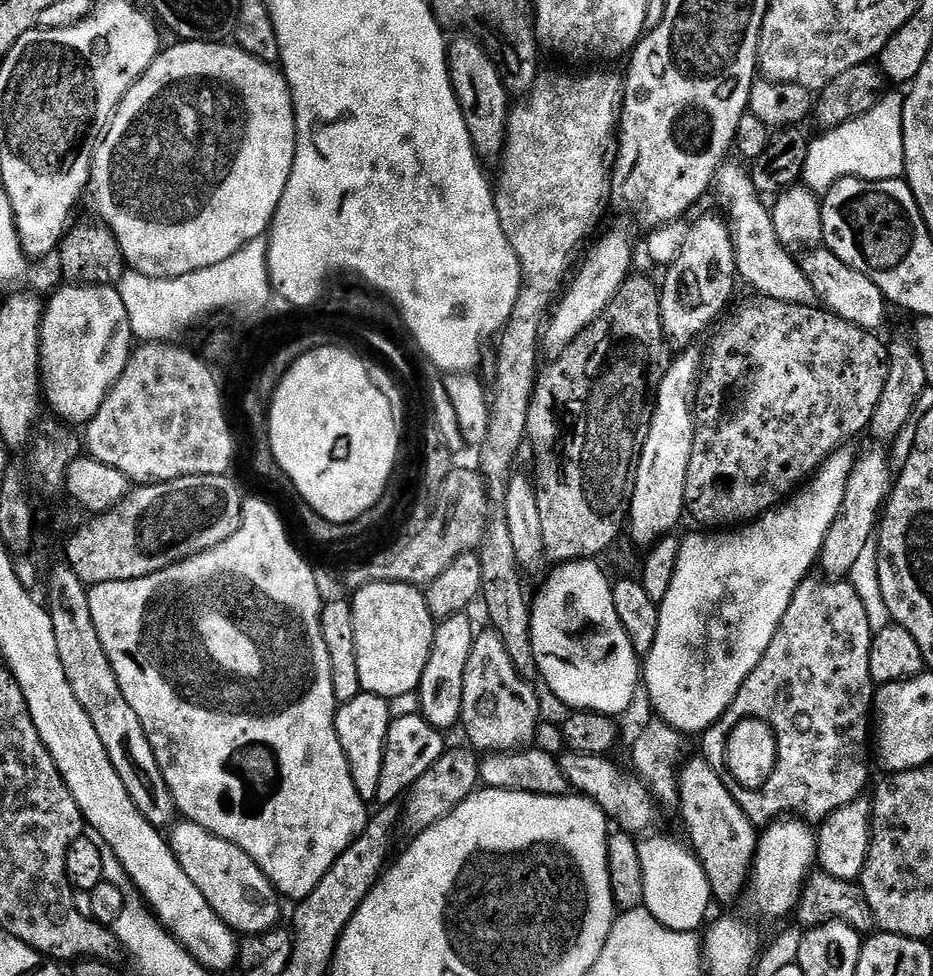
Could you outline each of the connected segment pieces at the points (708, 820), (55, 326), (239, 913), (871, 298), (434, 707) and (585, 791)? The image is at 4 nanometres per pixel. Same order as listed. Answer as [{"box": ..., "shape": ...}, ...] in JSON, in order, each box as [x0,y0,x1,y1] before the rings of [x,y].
[{"box":[678,759,758,904],"shape":[[[707,759],[690,760],[678,772],[678,809],[688,823],[687,839],[700,865],[706,870],[713,897],[719,903],[721,900],[724,904],[732,904],[749,887],[756,863],[758,828],[731,796],[730,790],[713,770],[711,763]]]},{"box":[40,284,134,425],"shape":[[[73,284],[60,286],[51,293],[52,301],[47,301],[44,312],[44,321],[40,324],[40,375],[44,381],[44,398],[49,409],[52,408],[57,412],[61,421],[67,422],[69,425],[80,424],[87,425],[88,421],[94,418],[94,414],[98,414],[98,410],[102,406],[102,402],[107,398],[108,391],[118,382],[124,367],[128,364],[128,358],[134,351],[134,337],[132,335],[132,327],[128,321],[126,314],[126,306],[122,306],[122,298],[119,291],[115,287],[105,286],[103,284]]]},{"box":[171,822,282,936],"shape":[[[180,822],[171,829],[172,852],[182,870],[202,890],[202,898],[210,902],[233,931],[239,935],[260,936],[279,927],[282,918],[282,897],[266,873],[238,846],[215,836],[210,830],[191,822]]]},{"box":[802,246,890,330],"shape":[[[823,246],[813,247],[803,254],[805,254],[804,260],[802,256],[804,277],[808,279],[810,286],[814,286],[819,303],[831,315],[842,318],[859,328],[880,330],[876,328],[883,326],[890,308],[882,290],[878,290],[878,286],[874,286],[874,282],[870,282],[866,274],[858,274],[858,270],[846,266],[842,258],[838,258],[830,249]]]},{"box":[419,614,477,730],"shape":[[[461,614],[439,621],[436,625],[432,653],[419,686],[420,712],[425,720],[441,730],[449,730],[461,723],[463,714],[463,679],[477,633],[472,630],[471,615]]]},{"box":[559,751,658,836],"shape":[[[567,751],[559,757],[560,768],[566,774],[569,785],[583,796],[588,796],[603,809],[605,815],[621,831],[633,836],[640,836],[650,829],[650,818],[658,809],[657,801],[651,789],[639,777],[624,776],[623,772],[612,762],[608,762],[605,755],[599,753],[582,754]]]}]

